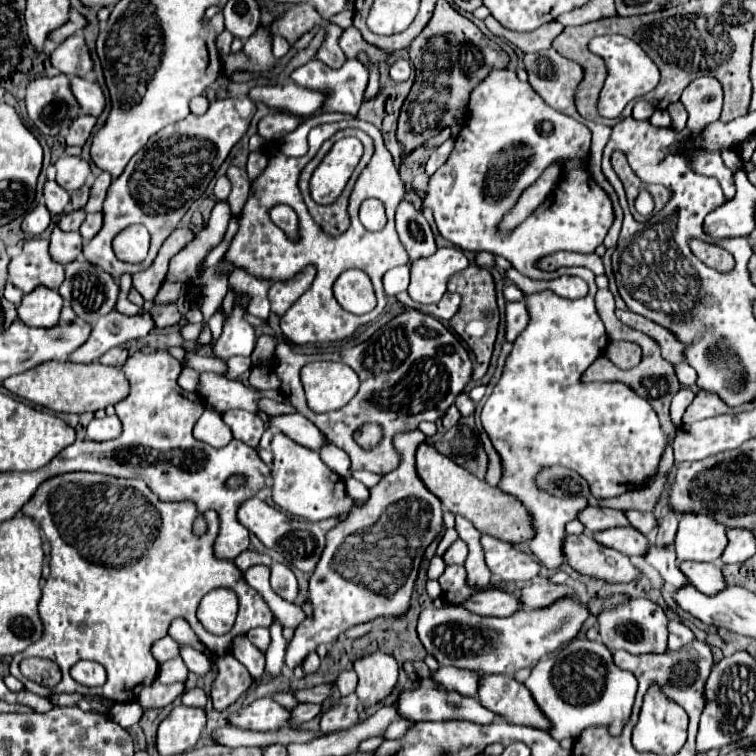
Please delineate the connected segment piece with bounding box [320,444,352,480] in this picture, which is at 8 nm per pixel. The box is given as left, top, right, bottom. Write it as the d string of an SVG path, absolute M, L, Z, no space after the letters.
M334 444L324 446L324 448L320 450L320 458L322 458L322 460L324 460L324 462L326 462L326 464L336 472L336 474L342 474L344 480L348 480L348 478L352 476L348 454L344 454L344 450L336 448Z

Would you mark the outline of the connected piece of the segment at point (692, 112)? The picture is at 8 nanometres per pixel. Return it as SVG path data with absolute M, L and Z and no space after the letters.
M712 76L696 78L682 92L682 102L688 110L690 134L700 134L700 130L716 122L722 112L722 86Z

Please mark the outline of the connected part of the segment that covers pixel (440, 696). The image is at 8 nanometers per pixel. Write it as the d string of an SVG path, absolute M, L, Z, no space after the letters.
M422 684L414 690L402 692L398 702L398 716L420 720L468 720L476 724L498 722L500 716L486 710L476 698L466 698L458 692L440 692L432 684Z

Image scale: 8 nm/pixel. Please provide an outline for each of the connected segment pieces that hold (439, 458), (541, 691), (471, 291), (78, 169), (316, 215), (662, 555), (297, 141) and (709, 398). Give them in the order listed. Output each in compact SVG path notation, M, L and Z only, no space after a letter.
M422 444L418 448L416 470L418 470L418 476L422 478L422 482L426 484L426 488L434 496L440 498L440 502L446 510L450 510L452 514L466 516L476 526L476 530L480 530L482 534L490 534L508 544L530 542L530 538L534 538L534 526L532 526L530 512L522 506L522 502L518 502L518 498L514 498L512 494L506 494L498 488L488 486L486 480L480 480L474 474L470 474L468 470L464 470L462 466L454 464L450 458L442 456L432 444Z
M574 638L560 652L540 660L524 684L540 710L550 718L550 736L556 740L578 738L578 734L594 726L606 726L612 736L618 736L630 720L638 686L634 674L614 666L612 652L602 642L588 638Z
M466 268L458 274L454 274L448 282L450 292L458 292L462 296L462 306L458 308L458 314L450 318L450 326L454 332L466 342L466 345L476 354L476 366L474 366L474 378L482 378L490 366L490 358L494 350L494 344L498 333L498 322L500 322L500 312L496 301L496 286L490 270L486 268Z
M62 156L54 166L56 182L68 192L82 188L86 178L90 176L90 164L80 156Z
M352 174L350 182L346 184L346 190L338 196L338 202L334 202L334 204L330 204L330 206L318 206L316 202L312 202L312 198L310 198L308 192L302 192L310 216L312 216L314 222L316 222L326 234L330 234L330 236L338 236L338 234L342 234L342 232L346 232L348 226L350 226L350 218L348 218L346 206L348 206L348 196L350 196L350 192L352 192L352 186L354 186L356 178L358 178L358 176Z
M652 544L650 550L646 552L644 560L660 572L660 576L664 578L666 584L672 584L674 588L682 588L682 586L688 584L686 576L678 568L674 550L670 550L670 548L658 548L656 544Z
M339 112L322 113L318 114L318 116L312 116L310 120L306 120L304 124L300 124L294 132L286 134L284 138L280 138L280 140L276 142L276 144L278 144L278 150L280 150L282 154L286 154L286 156L294 156L294 158L304 156L304 154L308 152L308 142L306 142L306 136L308 136L310 128L314 128L314 126L318 126L318 124L338 122L352 118L353 116L350 114Z
M700 390L694 398L694 402L688 406L682 422L690 424L702 418L710 418L710 416L718 416L718 414L736 414L740 408L736 406L724 406L724 402L720 402L716 398L716 394L710 394L706 390Z

